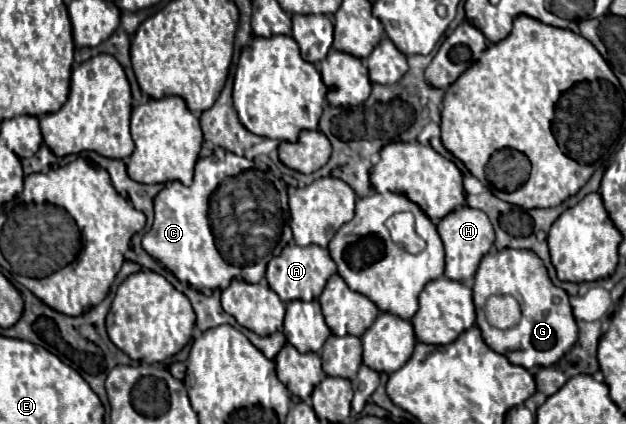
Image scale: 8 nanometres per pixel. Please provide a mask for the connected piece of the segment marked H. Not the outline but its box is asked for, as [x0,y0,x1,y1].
[437,206,495,284]

